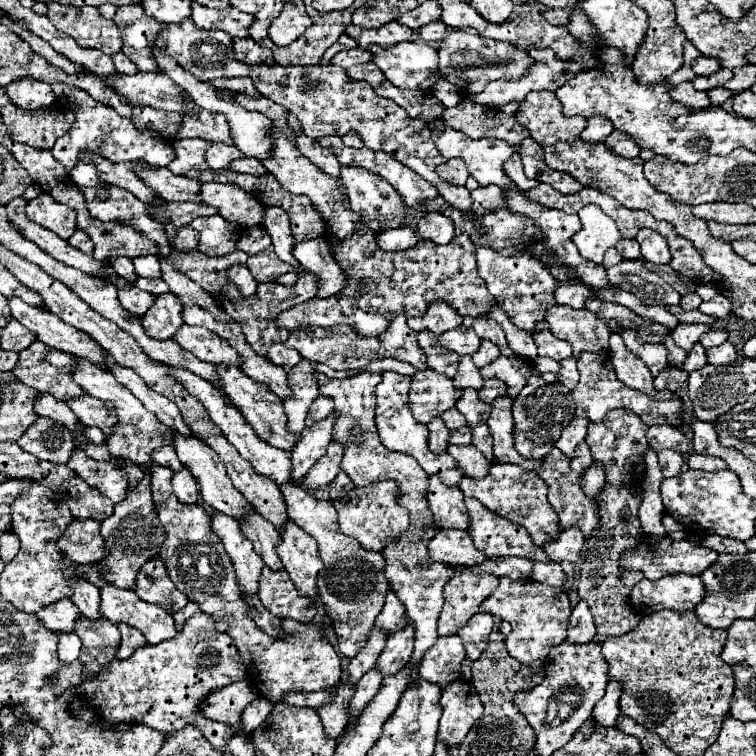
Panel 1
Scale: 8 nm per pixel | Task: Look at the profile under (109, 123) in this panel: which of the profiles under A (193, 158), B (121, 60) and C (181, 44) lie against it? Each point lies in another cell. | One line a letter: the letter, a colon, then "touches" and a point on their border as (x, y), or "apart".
A: touches (174, 152)
B: apart
C: apart

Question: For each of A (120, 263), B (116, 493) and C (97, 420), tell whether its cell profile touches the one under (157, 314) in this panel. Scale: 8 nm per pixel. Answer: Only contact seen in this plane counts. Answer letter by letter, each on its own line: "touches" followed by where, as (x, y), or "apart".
A: apart
B: apart
C: apart

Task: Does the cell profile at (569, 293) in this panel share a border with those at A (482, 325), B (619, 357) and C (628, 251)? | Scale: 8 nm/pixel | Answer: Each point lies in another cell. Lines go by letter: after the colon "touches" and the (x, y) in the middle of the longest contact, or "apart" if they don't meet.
A: apart
B: apart
C: apart

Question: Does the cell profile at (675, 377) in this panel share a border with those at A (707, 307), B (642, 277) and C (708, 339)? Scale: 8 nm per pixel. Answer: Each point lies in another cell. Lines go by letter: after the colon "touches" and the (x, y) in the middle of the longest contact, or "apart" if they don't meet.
A: apart
B: apart
C: apart

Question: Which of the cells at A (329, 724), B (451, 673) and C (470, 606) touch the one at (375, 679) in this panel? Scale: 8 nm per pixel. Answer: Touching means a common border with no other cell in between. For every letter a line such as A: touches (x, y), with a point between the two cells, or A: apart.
A: touches (349, 706)
B: apart
C: apart

